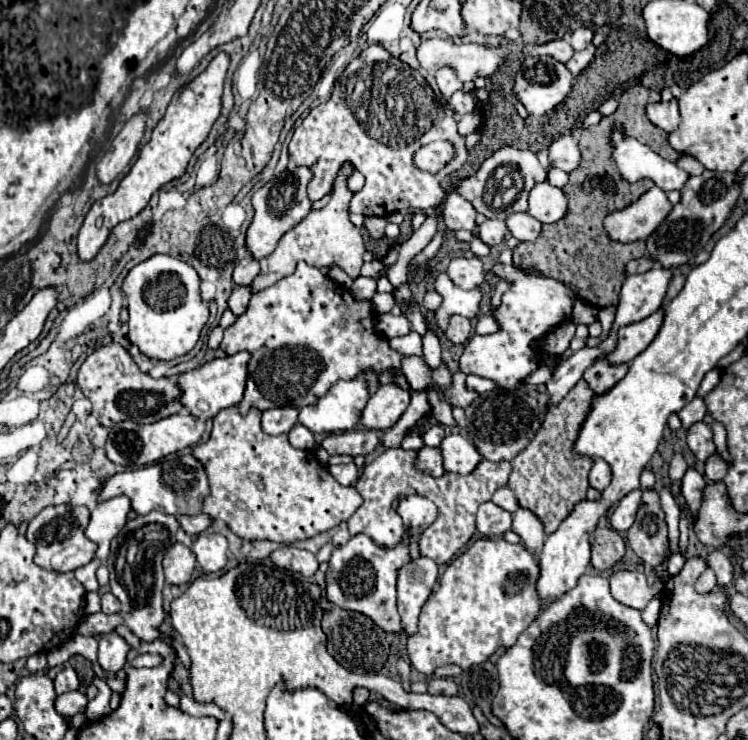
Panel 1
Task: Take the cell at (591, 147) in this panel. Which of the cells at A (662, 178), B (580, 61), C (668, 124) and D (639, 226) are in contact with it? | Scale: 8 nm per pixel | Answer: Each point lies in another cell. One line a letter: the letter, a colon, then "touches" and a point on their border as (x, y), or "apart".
A: touches (613, 152)
B: apart
C: touches (651, 120)
D: touches (609, 237)

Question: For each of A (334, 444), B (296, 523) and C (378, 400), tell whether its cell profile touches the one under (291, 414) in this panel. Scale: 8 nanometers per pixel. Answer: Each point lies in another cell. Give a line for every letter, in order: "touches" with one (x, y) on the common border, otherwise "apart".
A: apart
B: touches (265, 431)
C: apart

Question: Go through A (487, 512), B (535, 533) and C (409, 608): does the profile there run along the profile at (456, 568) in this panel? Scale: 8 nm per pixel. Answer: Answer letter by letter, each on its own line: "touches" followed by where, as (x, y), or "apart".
A: touches (493, 537)
B: touches (527, 549)
C: touches (420, 613)

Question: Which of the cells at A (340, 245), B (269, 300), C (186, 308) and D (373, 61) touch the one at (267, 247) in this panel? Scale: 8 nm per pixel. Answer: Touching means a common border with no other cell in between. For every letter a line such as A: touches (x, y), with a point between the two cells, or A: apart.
A: touches (285, 233)
B: apart
C: apart
D: touches (310, 181)

